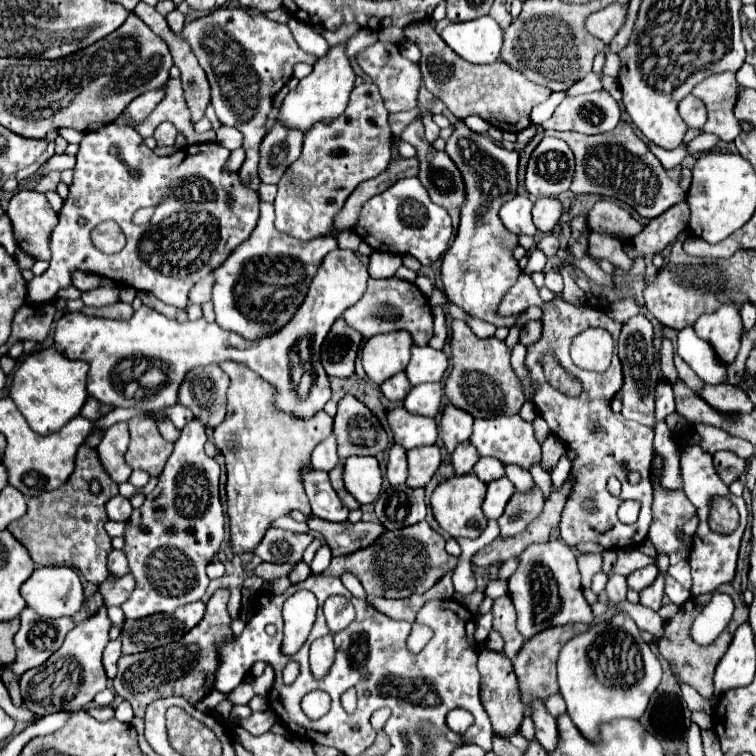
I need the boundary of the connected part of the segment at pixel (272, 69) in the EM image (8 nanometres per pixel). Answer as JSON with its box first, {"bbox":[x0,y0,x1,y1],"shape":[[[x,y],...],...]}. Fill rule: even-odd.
{"bbox":[182,7,316,191],"shape":[[[220,7],[210,15],[188,23],[182,29],[182,35],[188,39],[200,67],[208,75],[212,105],[220,123],[234,127],[244,135],[246,161],[238,173],[250,189],[258,191],[258,145],[266,135],[264,123],[266,115],[272,111],[272,97],[290,81],[294,63],[302,61],[312,65],[316,57],[298,47],[288,25],[274,23],[262,15],[250,17],[242,7]]]}

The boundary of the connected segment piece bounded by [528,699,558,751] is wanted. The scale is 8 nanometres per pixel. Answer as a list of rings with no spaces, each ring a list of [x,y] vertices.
[[[536,699],[536,703],[528,705],[532,709],[532,721],[536,729],[536,739],[538,743],[546,749],[552,751],[558,743],[558,729],[556,729],[556,719],[548,713],[544,701]]]

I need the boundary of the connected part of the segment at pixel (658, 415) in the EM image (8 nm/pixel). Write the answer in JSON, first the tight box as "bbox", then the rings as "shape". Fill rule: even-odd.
{"bbox":[654,381,676,423],"shape":[[[660,381],[656,387],[656,397],[654,397],[654,419],[656,419],[656,423],[666,421],[666,417],[670,417],[674,411],[676,411],[676,405],[674,405],[672,385],[668,381]]]}

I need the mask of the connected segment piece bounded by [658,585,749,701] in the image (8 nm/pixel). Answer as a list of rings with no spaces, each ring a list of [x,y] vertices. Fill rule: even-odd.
[[[722,585],[720,591],[722,591],[722,593],[728,593],[728,595],[734,599],[736,609],[734,609],[734,615],[732,615],[730,623],[726,625],[726,629],[720,633],[720,637],[718,637],[714,643],[710,643],[710,645],[698,645],[698,643],[694,643],[694,639],[690,637],[692,623],[694,623],[696,615],[704,609],[704,605],[710,601],[710,595],[696,595],[696,597],[690,597],[690,599],[680,607],[680,611],[678,611],[670,621],[664,623],[666,639],[660,639],[660,641],[658,641],[660,655],[662,655],[668,663],[676,663],[676,669],[678,669],[680,679],[686,681],[688,685],[692,685],[704,699],[712,701],[715,700],[713,677],[716,665],[718,665],[718,661],[722,659],[722,655],[726,653],[726,649],[728,649],[728,645],[730,645],[730,641],[732,641],[732,637],[734,637],[734,631],[740,627],[740,623],[746,623],[749,618],[749,606],[742,601],[742,597],[734,591],[732,585]]]

